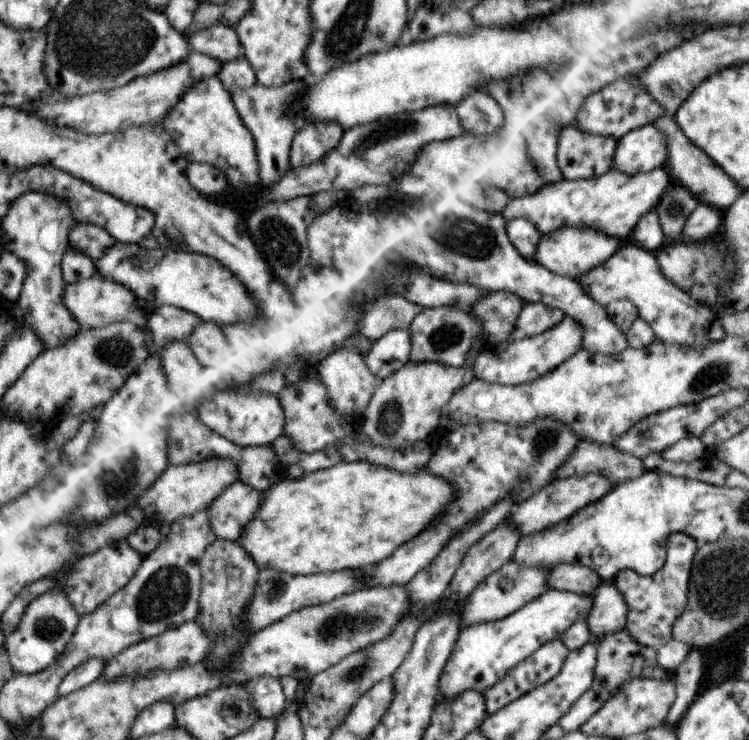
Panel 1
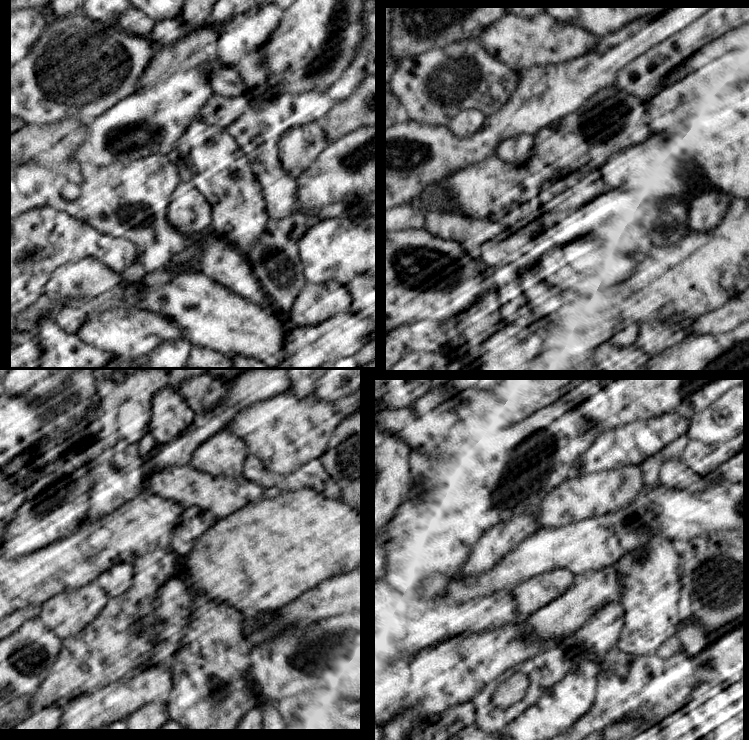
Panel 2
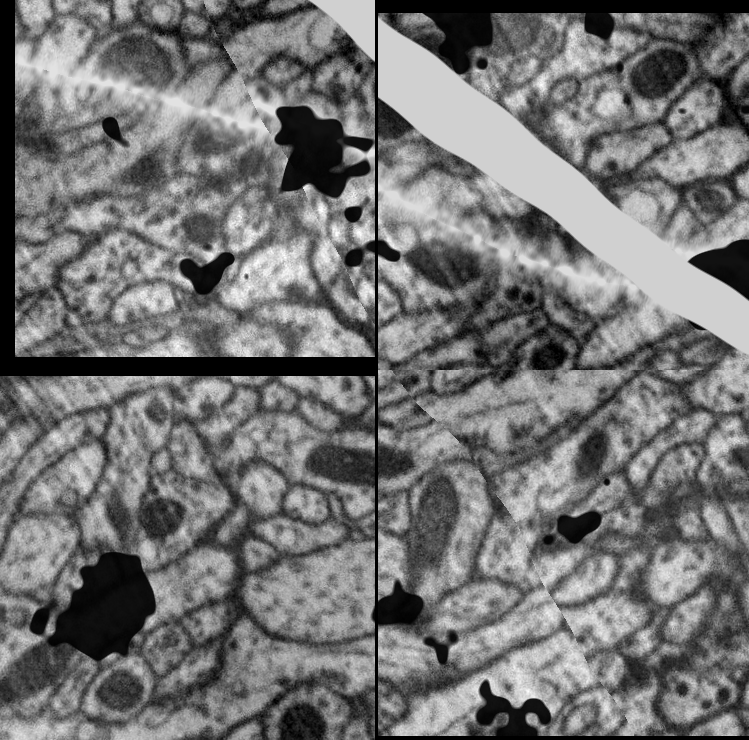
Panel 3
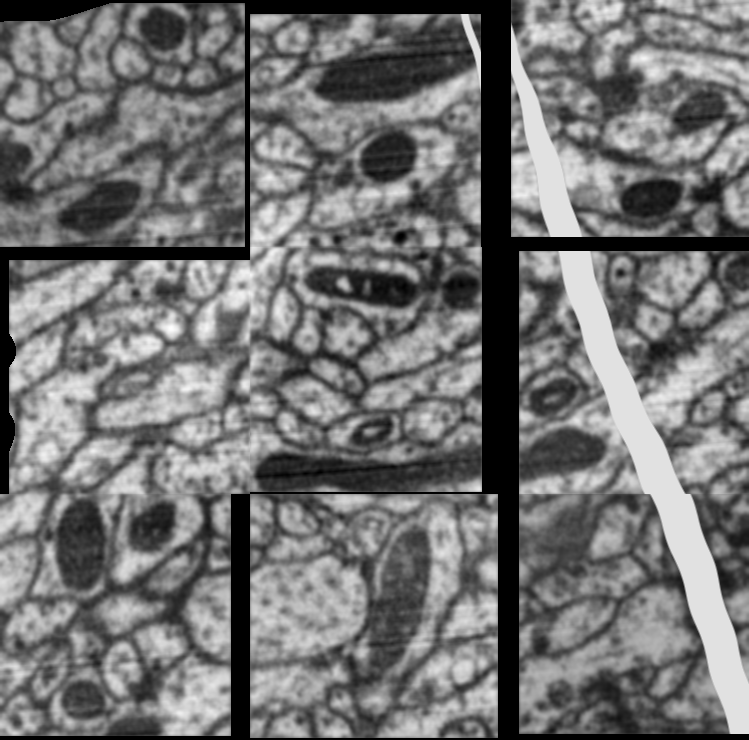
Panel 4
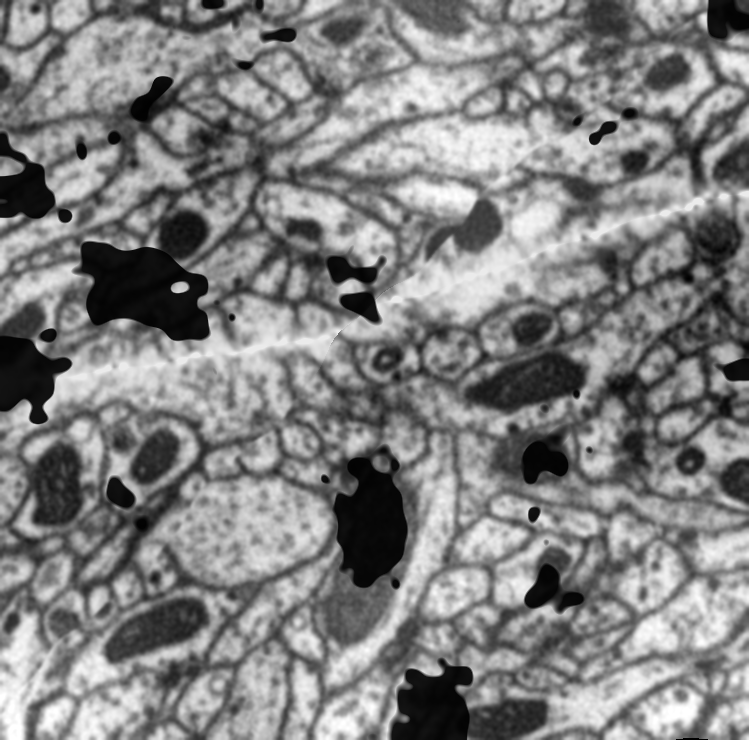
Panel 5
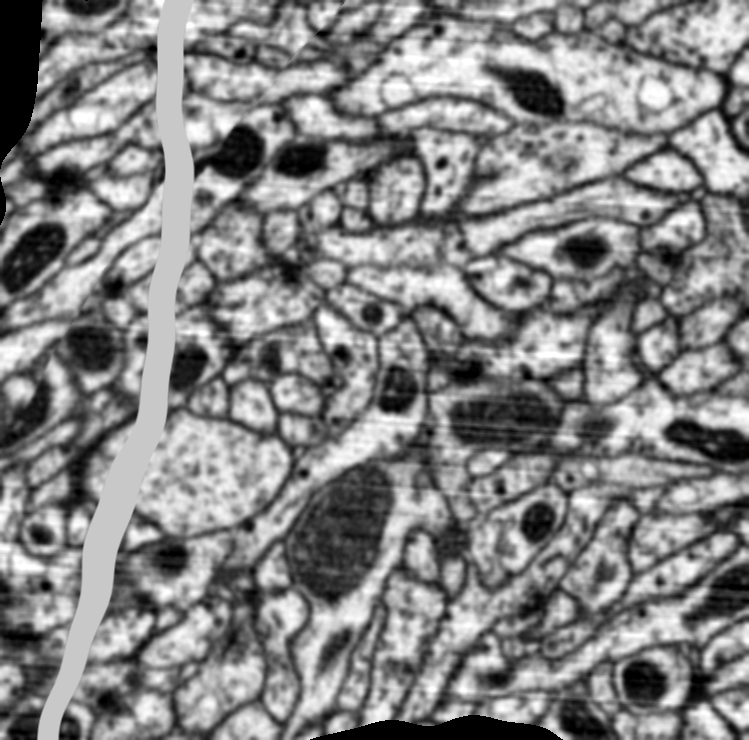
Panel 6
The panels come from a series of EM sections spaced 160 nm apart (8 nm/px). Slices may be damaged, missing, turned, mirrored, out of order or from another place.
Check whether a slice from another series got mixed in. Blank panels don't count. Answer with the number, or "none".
none

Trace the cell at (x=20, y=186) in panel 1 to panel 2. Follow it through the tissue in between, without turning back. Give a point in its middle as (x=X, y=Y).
(x=21, y=256)

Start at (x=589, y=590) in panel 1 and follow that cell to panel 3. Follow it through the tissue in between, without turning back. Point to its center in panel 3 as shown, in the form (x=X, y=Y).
(x=596, y=576)

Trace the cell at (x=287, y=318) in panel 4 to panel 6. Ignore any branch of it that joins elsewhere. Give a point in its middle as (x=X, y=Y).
(x=324, y=212)

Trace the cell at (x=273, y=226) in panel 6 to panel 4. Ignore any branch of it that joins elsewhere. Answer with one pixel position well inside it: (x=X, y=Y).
(x=239, y=416)

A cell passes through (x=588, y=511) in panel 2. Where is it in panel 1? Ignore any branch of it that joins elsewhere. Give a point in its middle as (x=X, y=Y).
(x=562, y=498)

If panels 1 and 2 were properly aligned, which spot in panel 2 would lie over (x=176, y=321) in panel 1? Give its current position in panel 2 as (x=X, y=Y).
(x=171, y=347)

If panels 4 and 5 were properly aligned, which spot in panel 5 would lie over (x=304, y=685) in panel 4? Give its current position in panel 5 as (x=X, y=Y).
(x=282, y=602)

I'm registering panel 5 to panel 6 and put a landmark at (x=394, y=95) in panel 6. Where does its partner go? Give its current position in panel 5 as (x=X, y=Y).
(x=347, y=174)

